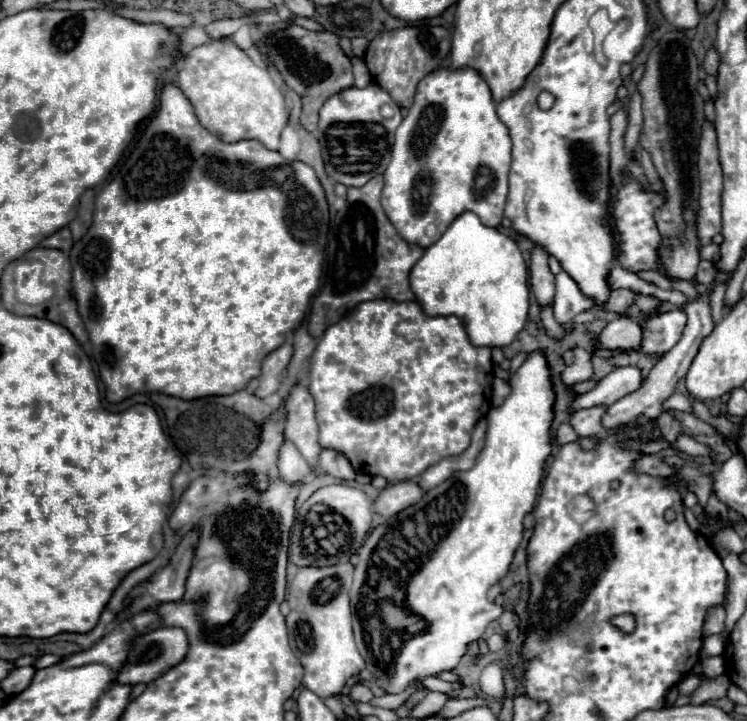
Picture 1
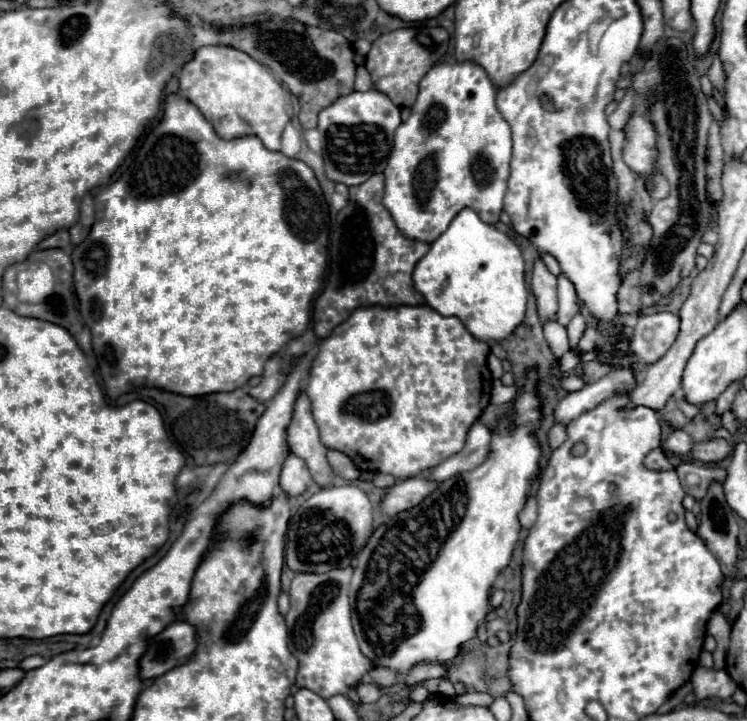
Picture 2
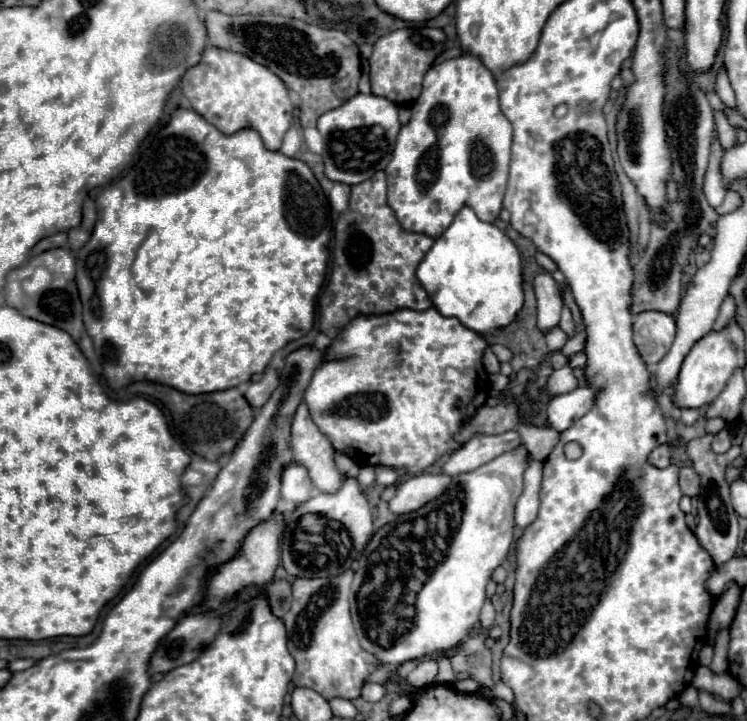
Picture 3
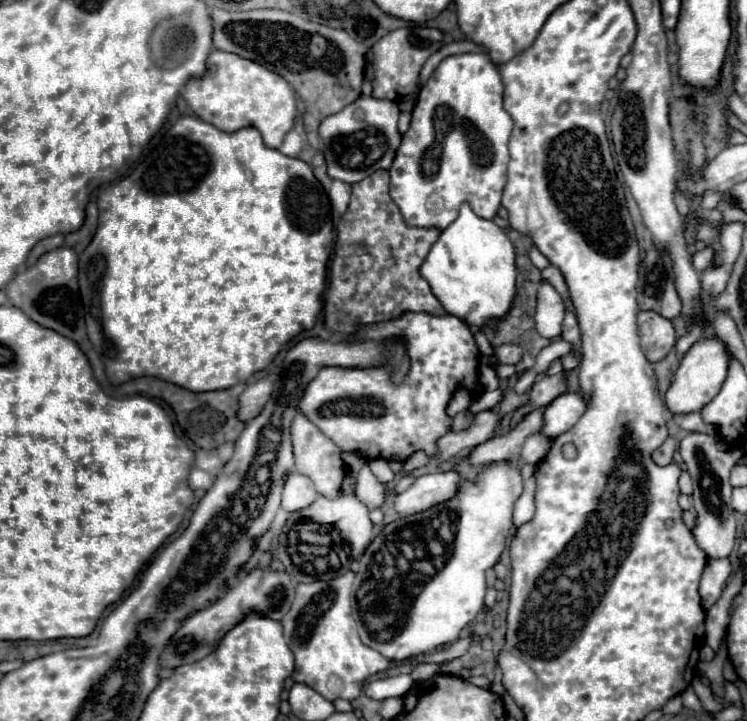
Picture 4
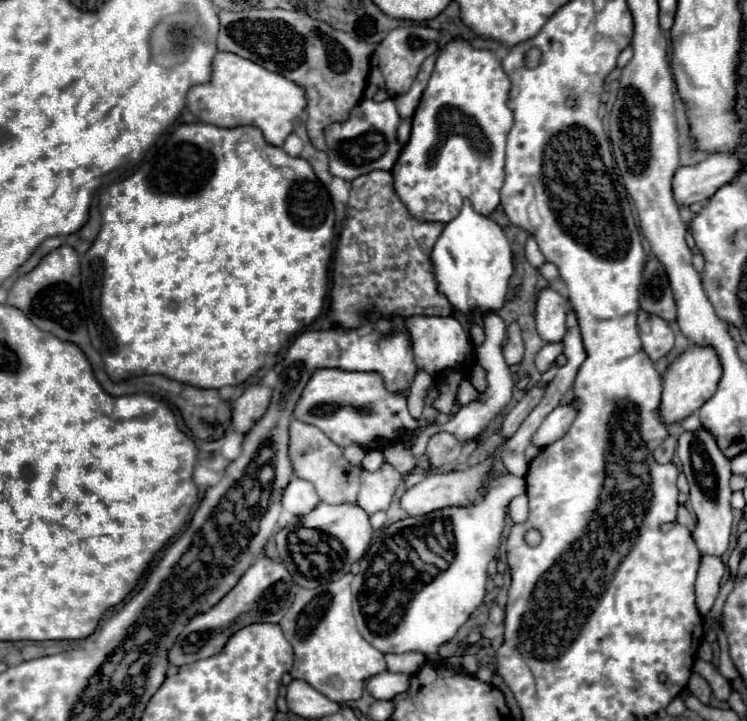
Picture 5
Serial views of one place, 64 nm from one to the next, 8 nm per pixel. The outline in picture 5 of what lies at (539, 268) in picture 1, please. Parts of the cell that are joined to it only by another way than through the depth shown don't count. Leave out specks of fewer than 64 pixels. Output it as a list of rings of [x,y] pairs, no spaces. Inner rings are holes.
[[[550,286],[540,290],[536,304],[536,330],[546,342],[560,342],[566,332],[566,298]]]

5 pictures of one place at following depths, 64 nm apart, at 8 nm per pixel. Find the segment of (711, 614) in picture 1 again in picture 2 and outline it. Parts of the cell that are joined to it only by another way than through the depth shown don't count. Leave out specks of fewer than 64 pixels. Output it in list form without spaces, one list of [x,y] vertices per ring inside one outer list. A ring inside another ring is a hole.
[[[720,610],[712,612],[706,632],[710,636],[714,636],[716,642],[718,642],[718,648],[714,652],[714,664],[716,664],[716,668],[722,668],[724,656],[726,656],[726,650],[728,650],[728,640],[730,640],[730,624],[726,622],[726,616]]]

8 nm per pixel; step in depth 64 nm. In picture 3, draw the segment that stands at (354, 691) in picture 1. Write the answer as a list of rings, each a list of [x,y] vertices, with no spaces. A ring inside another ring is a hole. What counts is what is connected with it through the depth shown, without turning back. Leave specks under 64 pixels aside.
[[[366,682],[362,686],[362,698],[366,702],[378,702],[384,696],[384,686],[382,684],[374,684],[374,682]]]

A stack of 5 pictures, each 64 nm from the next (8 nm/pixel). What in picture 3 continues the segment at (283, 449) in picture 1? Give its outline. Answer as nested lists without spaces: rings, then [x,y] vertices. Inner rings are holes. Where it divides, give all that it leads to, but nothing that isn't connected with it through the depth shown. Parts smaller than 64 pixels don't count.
[[[292,462],[282,472],[282,500],[288,504],[304,504],[314,494],[312,480],[308,476],[306,468],[300,468],[300,464]]]

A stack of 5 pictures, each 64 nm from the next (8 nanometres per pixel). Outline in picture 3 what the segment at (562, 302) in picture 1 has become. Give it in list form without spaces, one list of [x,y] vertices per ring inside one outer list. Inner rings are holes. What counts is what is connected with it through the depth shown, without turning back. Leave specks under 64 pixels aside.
[[[564,304],[564,308],[562,308],[560,328],[562,328],[568,336],[574,336],[574,322],[572,322],[572,314],[570,314],[570,310],[568,310],[568,306],[566,306],[566,304]]]

